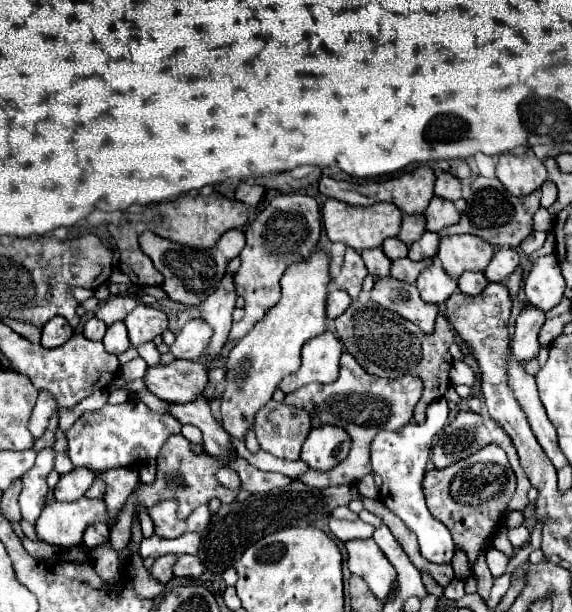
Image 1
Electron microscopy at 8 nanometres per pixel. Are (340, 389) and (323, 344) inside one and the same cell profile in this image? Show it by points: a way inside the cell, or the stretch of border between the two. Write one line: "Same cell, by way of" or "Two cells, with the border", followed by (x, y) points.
Two cells, with the border (286, 395), (310, 383), (328, 384), (331, 382), (335, 382), (335, 380), (337, 380), (337, 378), (339, 377), (340, 359), (344, 351)

